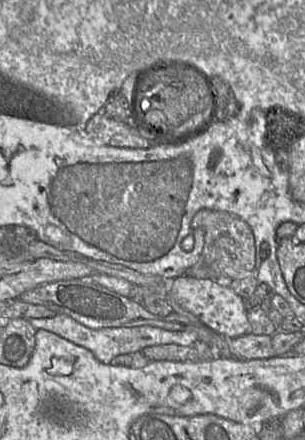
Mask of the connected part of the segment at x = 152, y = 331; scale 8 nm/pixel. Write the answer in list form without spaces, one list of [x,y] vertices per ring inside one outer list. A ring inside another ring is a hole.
[[[55,315],[52,318],[34,318],[28,320],[36,330],[44,329],[78,346],[91,351],[95,358],[103,364],[110,364],[112,360],[122,354],[142,351],[146,347],[177,344],[188,346],[198,340],[197,334],[190,331],[168,331],[149,325],[136,327],[108,327],[92,329],[67,315]]]

